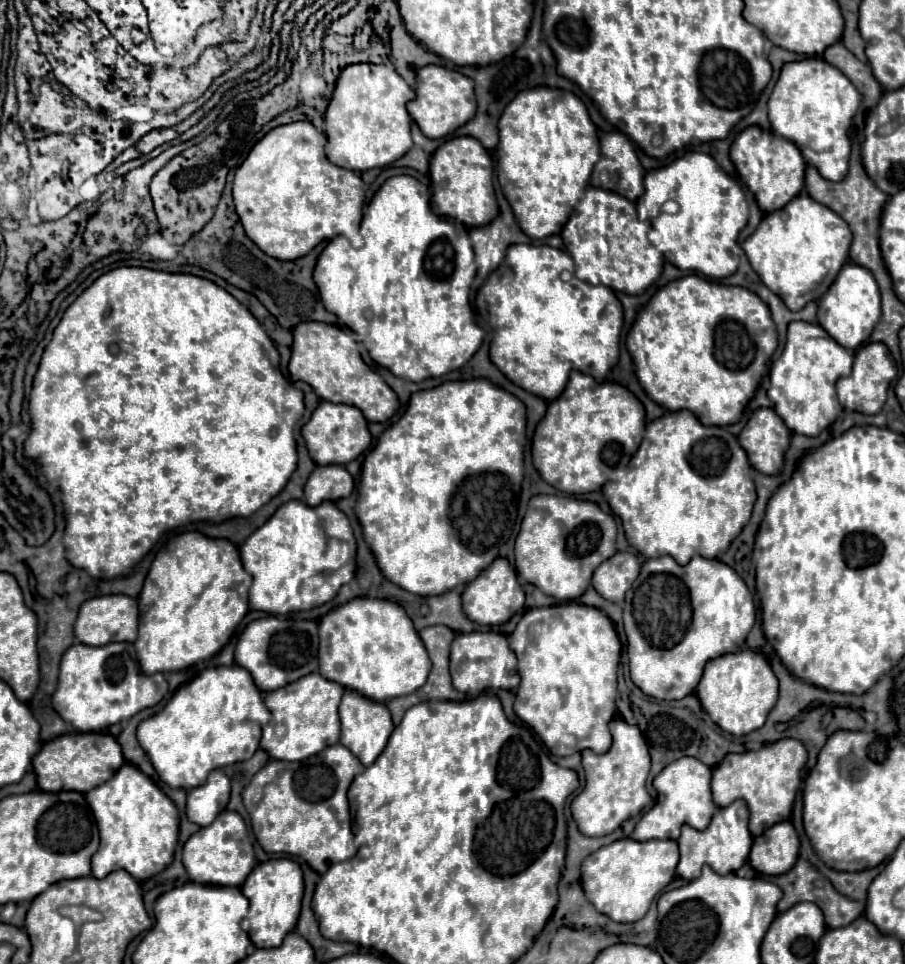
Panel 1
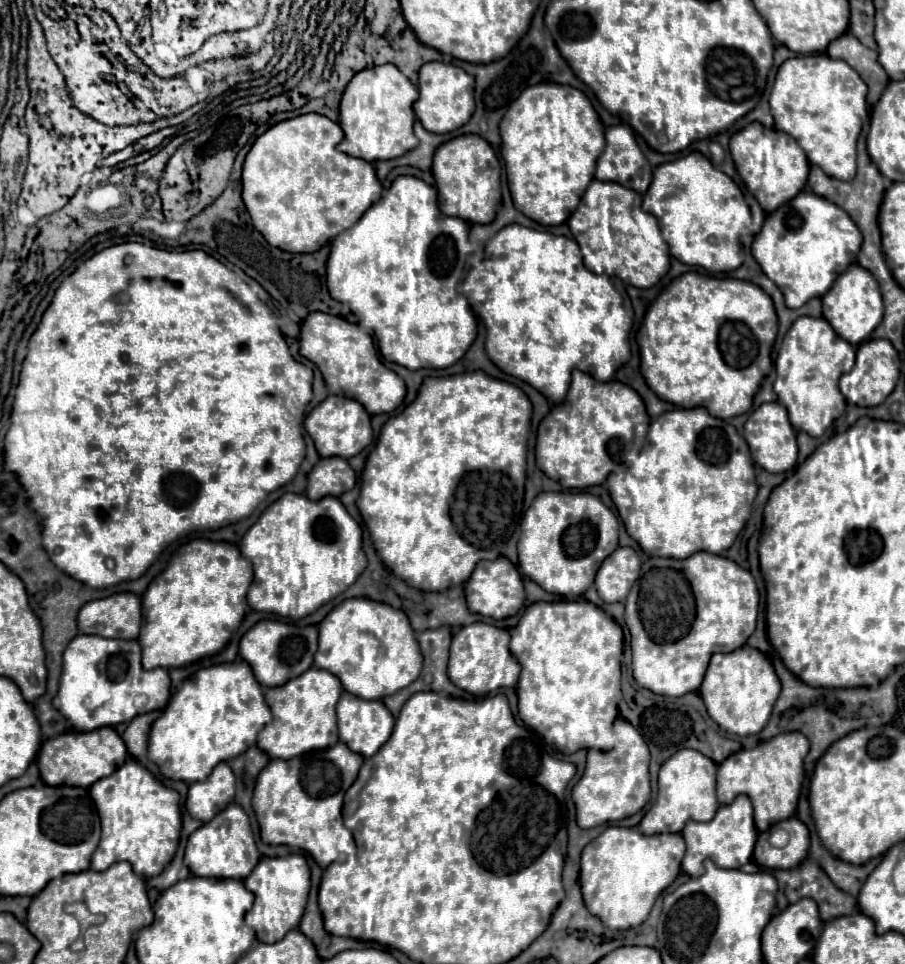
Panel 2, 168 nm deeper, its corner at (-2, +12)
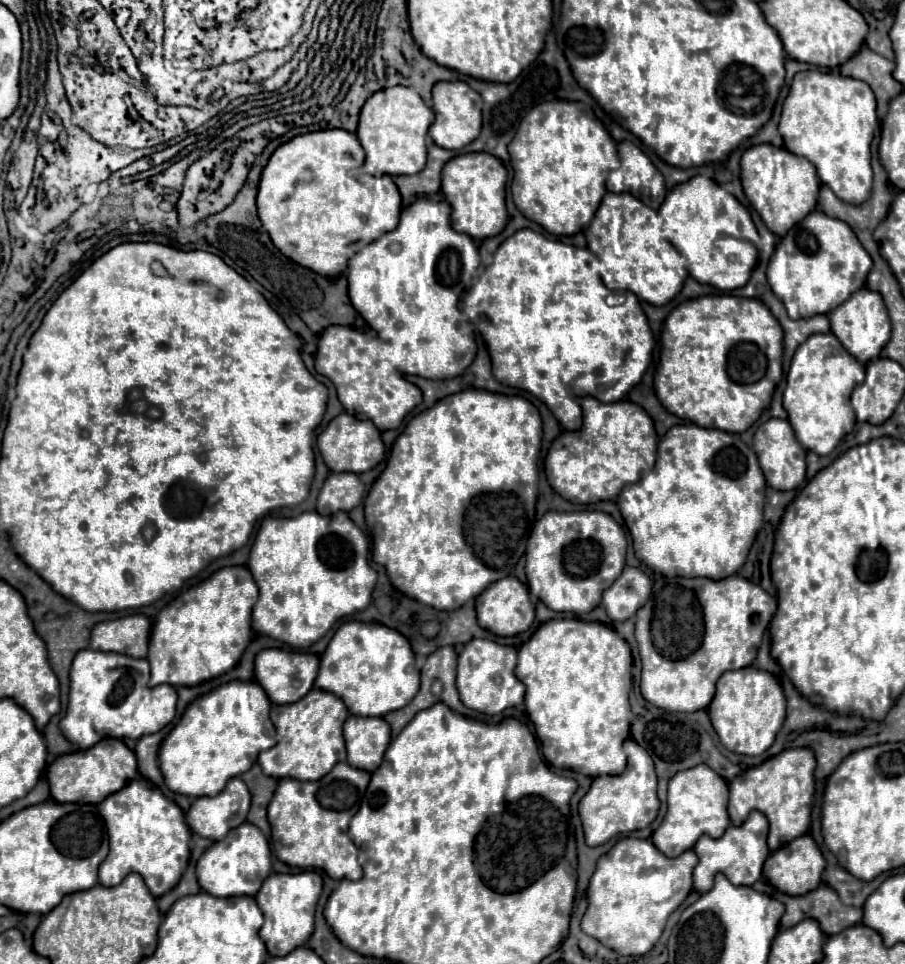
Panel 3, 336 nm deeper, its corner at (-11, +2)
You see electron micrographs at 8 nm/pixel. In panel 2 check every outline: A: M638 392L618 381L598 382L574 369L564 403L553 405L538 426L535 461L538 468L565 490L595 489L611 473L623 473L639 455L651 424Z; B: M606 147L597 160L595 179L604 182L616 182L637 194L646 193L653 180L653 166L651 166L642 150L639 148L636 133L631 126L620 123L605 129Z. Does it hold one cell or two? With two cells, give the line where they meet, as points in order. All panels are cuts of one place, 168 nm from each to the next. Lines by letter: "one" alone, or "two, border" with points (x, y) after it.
A: one
B: one

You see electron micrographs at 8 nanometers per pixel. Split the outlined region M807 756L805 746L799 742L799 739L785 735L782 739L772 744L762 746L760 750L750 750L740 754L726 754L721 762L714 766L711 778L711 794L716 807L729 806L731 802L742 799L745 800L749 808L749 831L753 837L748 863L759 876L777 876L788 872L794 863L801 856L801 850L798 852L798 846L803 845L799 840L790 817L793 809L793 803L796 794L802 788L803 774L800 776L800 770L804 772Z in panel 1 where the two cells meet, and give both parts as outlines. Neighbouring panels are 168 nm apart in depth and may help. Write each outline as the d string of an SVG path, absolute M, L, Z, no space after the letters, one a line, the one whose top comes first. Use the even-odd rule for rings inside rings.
M785 735L772 744L762 746L760 750L750 750L740 754L726 754L721 762L714 766L711 778L711 794L716 807L729 806L731 802L745 800L749 808L749 831L752 837L774 823L790 820L796 794L802 788L803 774L807 756L805 746L799 739Z
M783 820L783 822L774 823L773 826L767 827L762 835L753 837L747 862L758 872L759 876L768 877L784 874L797 862L801 856L801 850L798 852L798 846L803 845L803 842L799 840L794 829L790 820Z

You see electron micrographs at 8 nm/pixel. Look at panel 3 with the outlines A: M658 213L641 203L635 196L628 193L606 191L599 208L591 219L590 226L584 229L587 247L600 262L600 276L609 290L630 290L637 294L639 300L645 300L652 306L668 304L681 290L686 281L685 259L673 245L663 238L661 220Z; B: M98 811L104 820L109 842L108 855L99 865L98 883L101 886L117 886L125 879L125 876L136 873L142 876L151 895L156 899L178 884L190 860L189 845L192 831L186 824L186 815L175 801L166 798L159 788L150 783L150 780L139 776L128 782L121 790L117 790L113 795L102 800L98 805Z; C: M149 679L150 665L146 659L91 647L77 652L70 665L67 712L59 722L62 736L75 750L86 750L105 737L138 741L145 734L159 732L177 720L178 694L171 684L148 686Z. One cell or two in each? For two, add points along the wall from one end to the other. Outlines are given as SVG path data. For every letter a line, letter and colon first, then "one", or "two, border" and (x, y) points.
A: one
B: one
C: one

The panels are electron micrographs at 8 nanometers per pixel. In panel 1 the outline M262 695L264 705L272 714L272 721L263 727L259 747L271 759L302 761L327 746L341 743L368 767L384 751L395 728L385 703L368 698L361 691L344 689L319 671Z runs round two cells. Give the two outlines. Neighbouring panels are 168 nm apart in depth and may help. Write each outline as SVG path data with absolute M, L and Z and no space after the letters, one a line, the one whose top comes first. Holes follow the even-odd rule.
M317 671L306 674L283 688L262 693L264 705L272 714L272 721L263 727L259 747L271 759L296 762L339 743L339 702L344 690L341 684L325 678Z
M345 689L339 702L339 717L341 722L339 743L346 746L362 762L362 765L371 766L378 755L384 751L389 736L394 731L395 724L390 710L385 703L366 697L361 691Z

